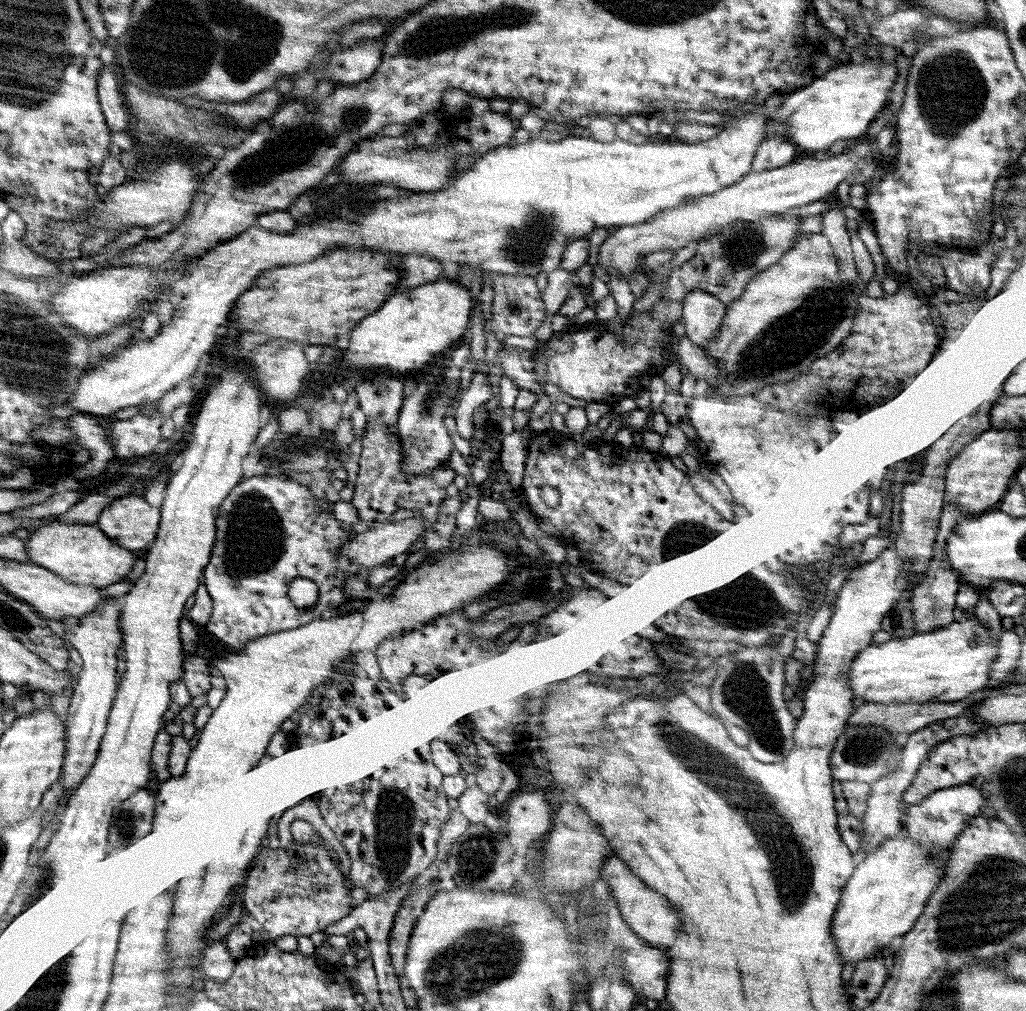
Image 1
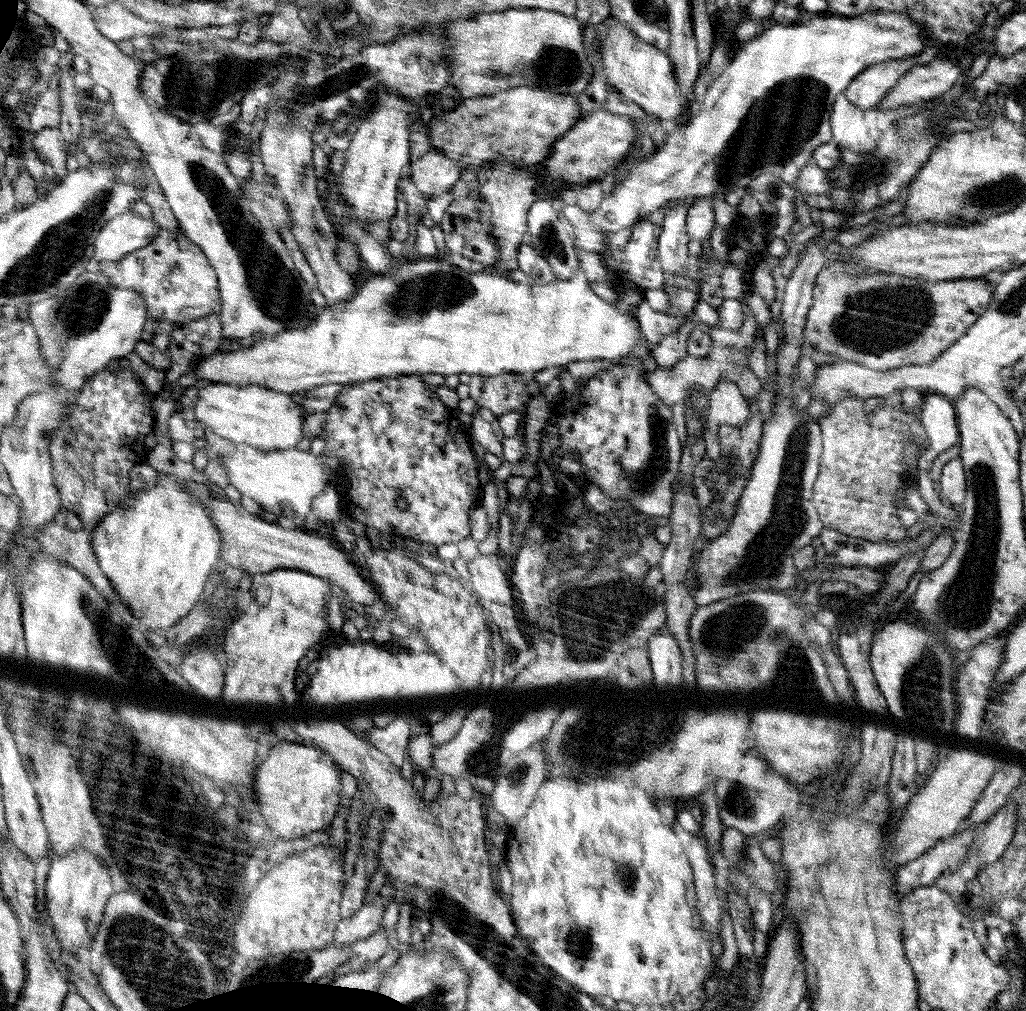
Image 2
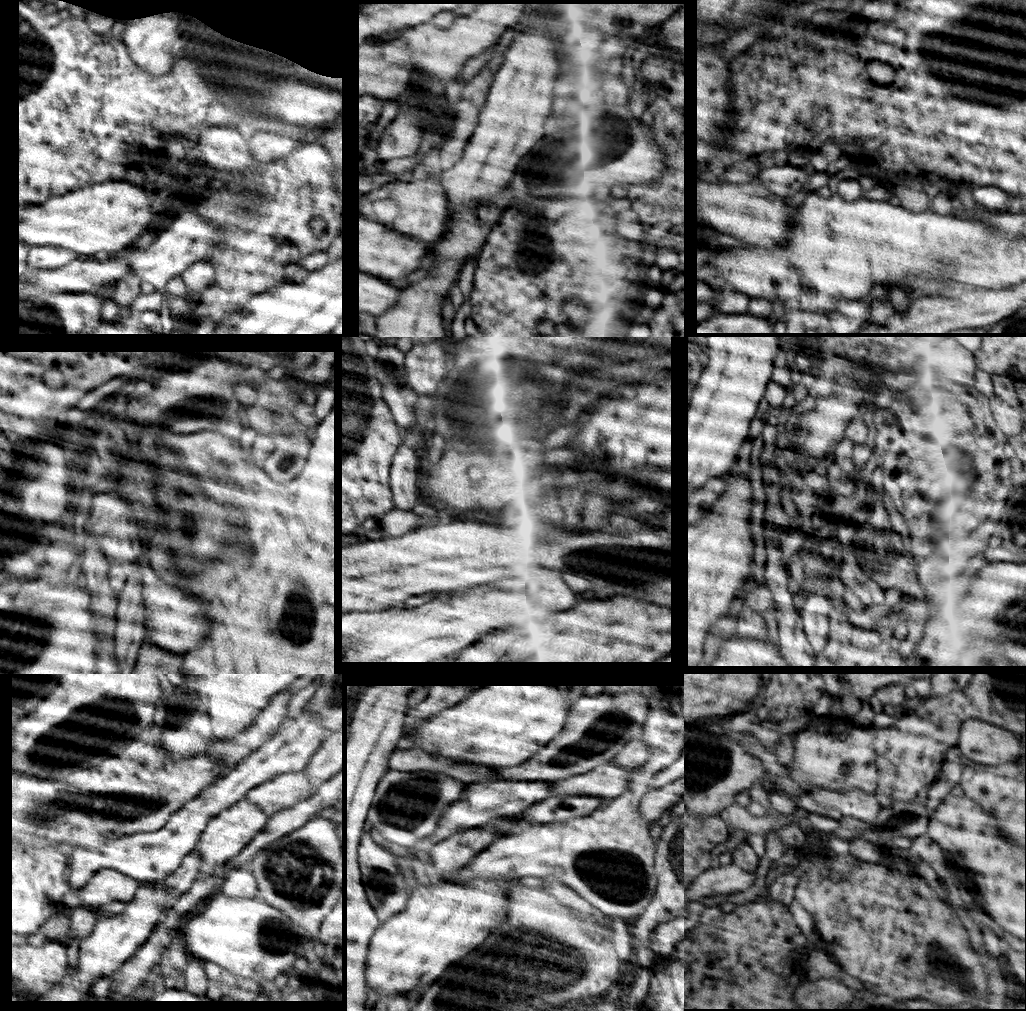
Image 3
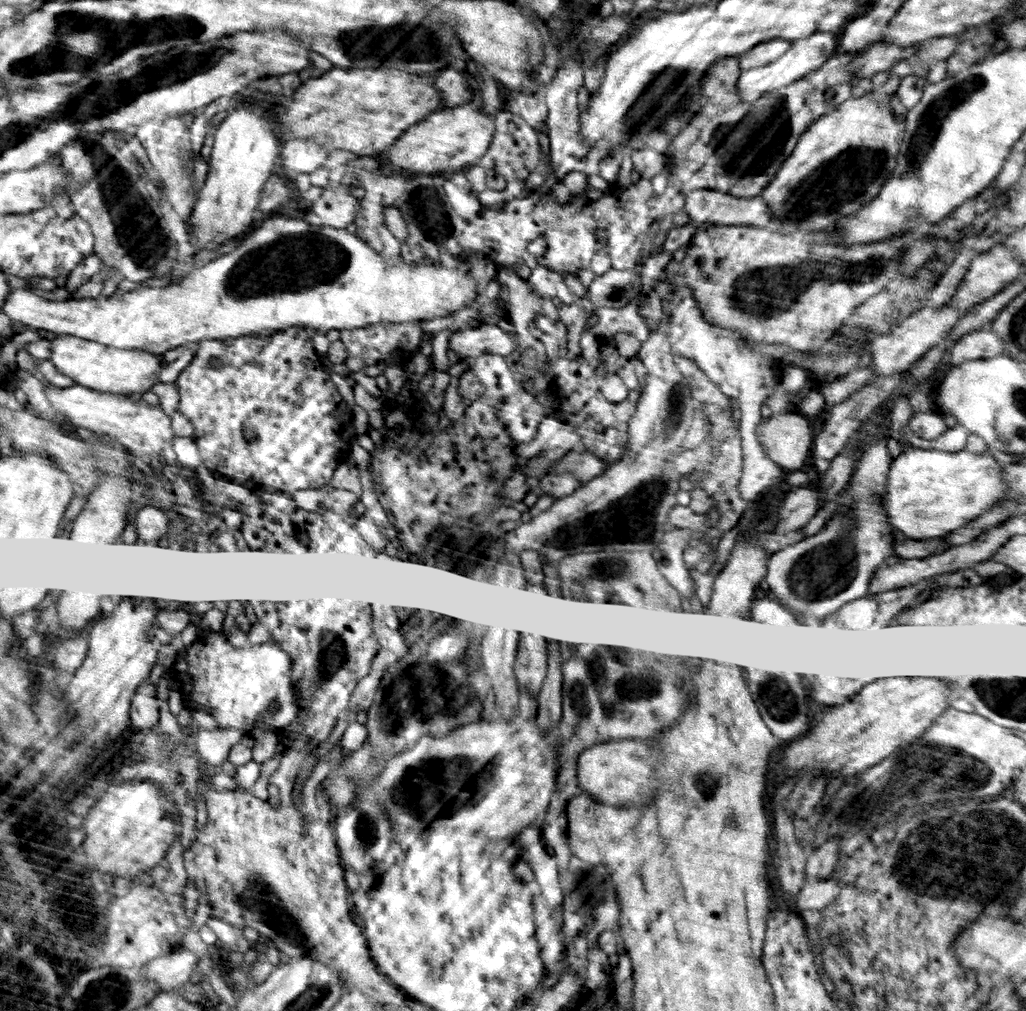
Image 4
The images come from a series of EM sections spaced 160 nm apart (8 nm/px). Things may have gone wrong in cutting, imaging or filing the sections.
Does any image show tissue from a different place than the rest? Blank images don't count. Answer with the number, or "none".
none

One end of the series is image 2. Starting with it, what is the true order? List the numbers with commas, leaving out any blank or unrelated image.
2, 4, 3, 1

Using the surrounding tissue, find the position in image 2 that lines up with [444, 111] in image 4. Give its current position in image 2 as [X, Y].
[564, 136]

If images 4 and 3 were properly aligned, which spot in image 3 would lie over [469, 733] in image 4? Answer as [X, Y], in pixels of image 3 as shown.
[61, 578]

